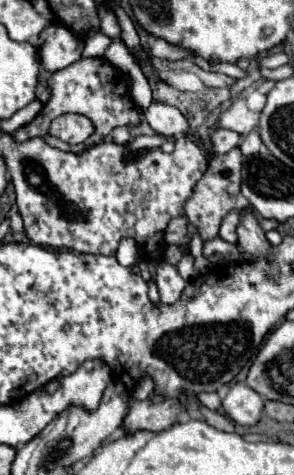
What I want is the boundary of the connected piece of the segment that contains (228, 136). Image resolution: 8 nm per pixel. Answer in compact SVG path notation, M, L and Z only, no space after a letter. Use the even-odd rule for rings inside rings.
M220 128L220 130L216 130L212 134L212 142L214 142L212 154L226 154L226 152L230 152L230 150L234 150L234 148L240 146L242 136L236 134L236 132L232 132L232 130Z

